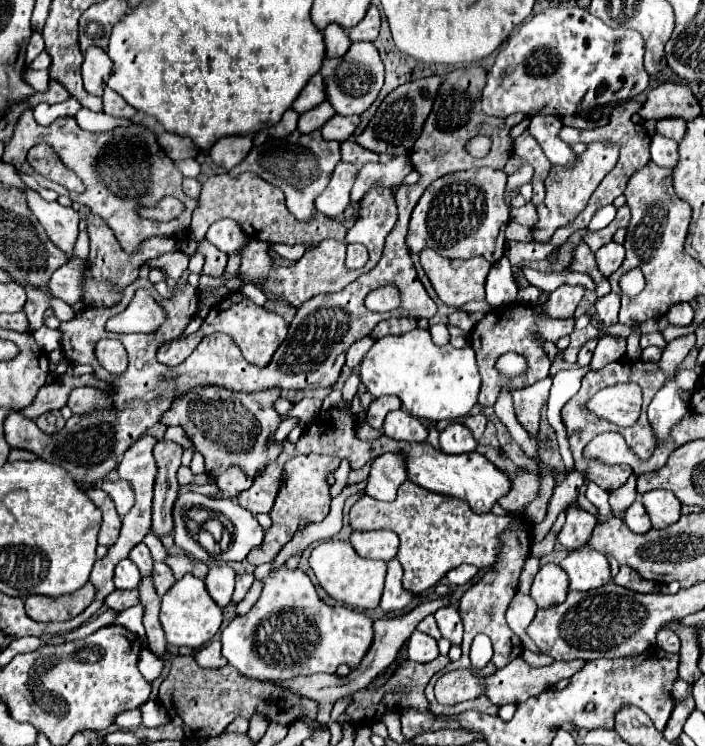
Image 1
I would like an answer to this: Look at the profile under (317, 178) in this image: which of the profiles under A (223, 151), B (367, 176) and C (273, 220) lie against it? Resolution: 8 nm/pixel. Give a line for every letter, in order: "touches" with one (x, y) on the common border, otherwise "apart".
A: touches (242, 160)
B: apart
C: touches (277, 188)

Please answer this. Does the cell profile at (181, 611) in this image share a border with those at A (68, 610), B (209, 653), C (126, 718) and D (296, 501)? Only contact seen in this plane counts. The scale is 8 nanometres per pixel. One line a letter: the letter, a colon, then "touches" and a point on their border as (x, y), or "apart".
A: apart
B: touches (207, 643)
C: apart
D: apart

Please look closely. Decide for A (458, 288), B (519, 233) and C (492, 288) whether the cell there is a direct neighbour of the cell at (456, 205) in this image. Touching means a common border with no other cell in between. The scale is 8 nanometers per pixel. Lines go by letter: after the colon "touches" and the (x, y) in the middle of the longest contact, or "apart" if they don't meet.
A: touches (455, 258)
B: touches (504, 231)
C: touches (498, 260)

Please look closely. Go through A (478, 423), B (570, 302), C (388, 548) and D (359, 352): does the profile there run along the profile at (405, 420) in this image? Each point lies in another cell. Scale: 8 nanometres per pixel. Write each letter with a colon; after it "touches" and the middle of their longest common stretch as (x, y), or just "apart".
A: apart
B: apart
C: apart
D: apart

